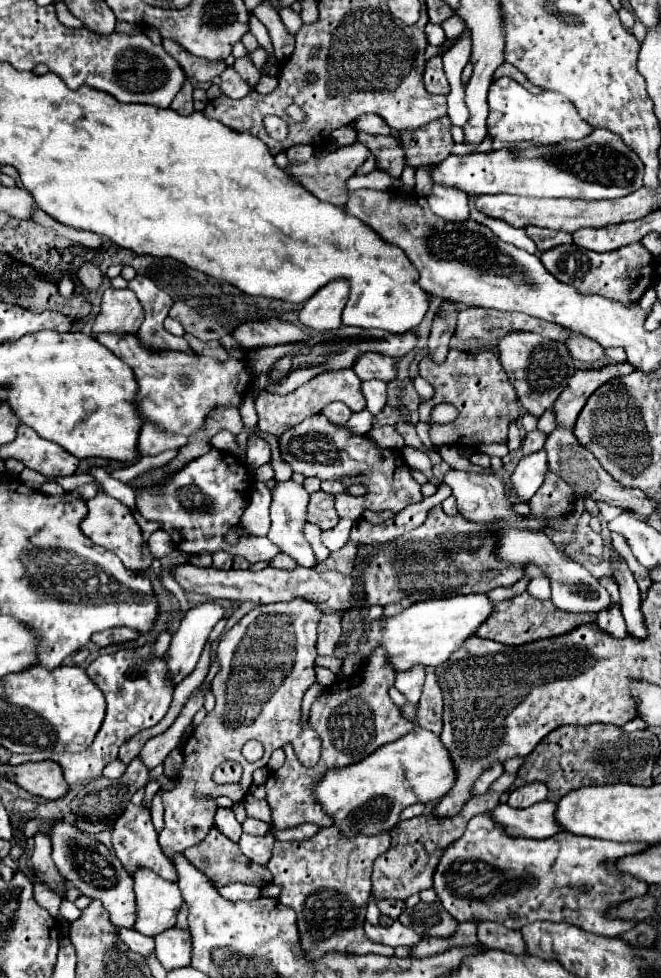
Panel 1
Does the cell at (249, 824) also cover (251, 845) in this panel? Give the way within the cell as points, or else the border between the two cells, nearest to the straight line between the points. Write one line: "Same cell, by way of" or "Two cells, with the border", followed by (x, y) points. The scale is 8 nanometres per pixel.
Two cells, with the border (243, 833), (261, 836), (266, 835), (266, 832), (269, 832), (269, 829), (271, 829)

